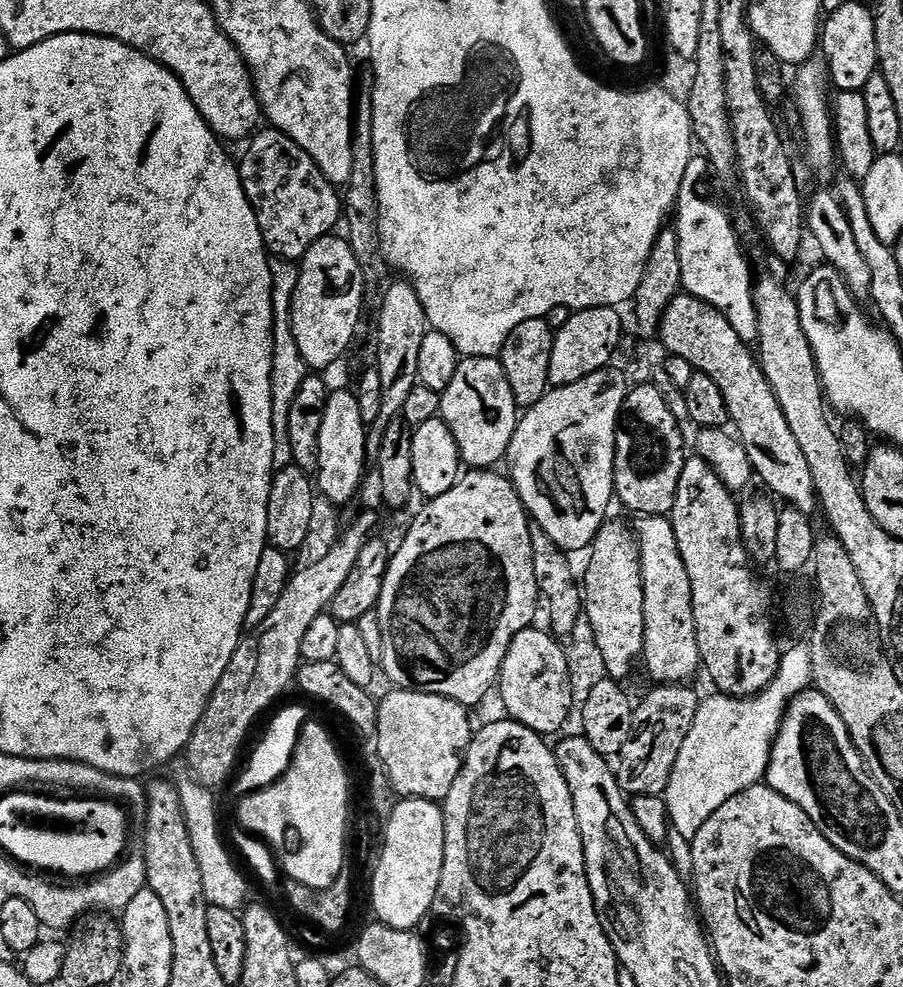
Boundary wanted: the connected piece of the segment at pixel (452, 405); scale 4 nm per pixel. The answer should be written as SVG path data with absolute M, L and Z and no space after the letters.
M460 363L439 400L439 415L454 434L461 461L469 469L488 470L492 468L491 464L499 460L501 463L507 457L518 423L518 407L502 369L467 370L467 365Z

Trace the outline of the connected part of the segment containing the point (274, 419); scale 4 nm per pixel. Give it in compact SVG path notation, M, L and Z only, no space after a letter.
M274 260L269 263L272 280L272 358L271 358L271 425L274 426L274 466L273 471L280 471L292 464L292 451L289 442L290 404L298 387L302 386L310 369L301 358L301 351L294 342L291 328L290 308L293 292L297 286L299 269L293 261Z

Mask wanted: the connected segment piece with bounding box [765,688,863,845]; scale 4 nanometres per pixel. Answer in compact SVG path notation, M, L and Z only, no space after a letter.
M808 688L789 701L765 772L768 787L795 802L832 845L840 844L840 838L836 838L836 833L842 829L839 818L862 794L861 784L846 769L846 749L854 749L853 759L863 761L863 753L855 750L856 747L857 738L850 736L828 699L815 688Z

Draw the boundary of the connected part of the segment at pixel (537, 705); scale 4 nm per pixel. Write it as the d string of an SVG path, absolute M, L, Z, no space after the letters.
M536 626L527 628L513 639L510 650L500 667L498 693L500 692L500 700L504 703L505 710L508 711L505 713L511 719L538 734L545 734L544 732L558 731L567 722L568 711L572 708L572 680L568 677L570 665L565 645L547 631L539 632L538 628Z

